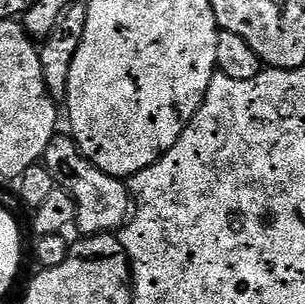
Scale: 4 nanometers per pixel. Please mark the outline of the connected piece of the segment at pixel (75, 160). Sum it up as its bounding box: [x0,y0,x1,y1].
[41,137,133,235]

